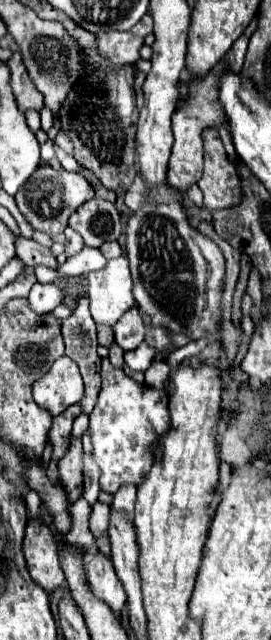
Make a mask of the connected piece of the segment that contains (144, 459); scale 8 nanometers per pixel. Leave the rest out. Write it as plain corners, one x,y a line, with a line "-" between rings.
102,360
102,388
96,408
90,414
92,458
100,466
100,490
114,494
122,484
138,486
154,466
154,446
170,432
172,422
168,414
168,394
164,390
138,384

